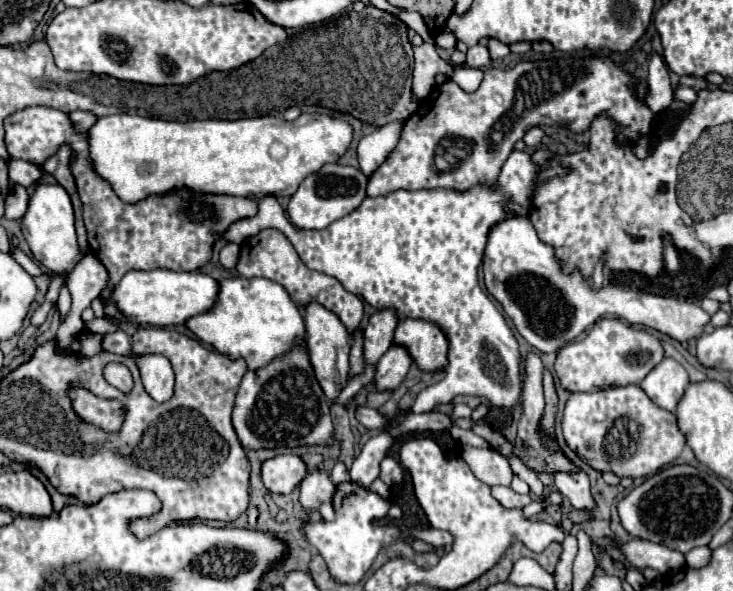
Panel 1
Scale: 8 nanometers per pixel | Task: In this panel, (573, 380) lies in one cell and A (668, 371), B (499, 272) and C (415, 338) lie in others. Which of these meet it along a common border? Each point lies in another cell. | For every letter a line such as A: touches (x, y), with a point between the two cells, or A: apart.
A: touches (651, 370)
B: touches (624, 321)
C: apart

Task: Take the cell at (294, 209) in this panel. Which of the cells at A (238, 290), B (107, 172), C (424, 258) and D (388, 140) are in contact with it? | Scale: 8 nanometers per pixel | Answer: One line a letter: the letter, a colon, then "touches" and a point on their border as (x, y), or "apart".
A: apart
B: touches (312, 174)
C: touches (330, 224)
D: touches (363, 173)

